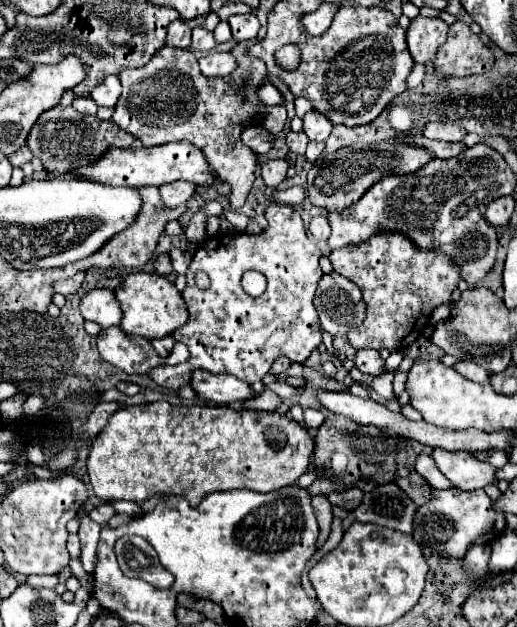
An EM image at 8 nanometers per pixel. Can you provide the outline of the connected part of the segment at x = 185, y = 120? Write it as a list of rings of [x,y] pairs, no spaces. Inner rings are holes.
[[[254,41],[240,43],[240,63],[226,77],[208,79],[200,72],[198,60],[188,49],[162,47],[148,65],[140,69],[126,69],[118,77],[122,81],[122,95],[114,109],[112,121],[142,141],[144,147],[164,145],[170,141],[186,139],[204,151],[212,169],[232,185],[230,205],[240,209],[252,189],[258,167],[258,153],[242,141],[246,127],[262,127],[264,131],[278,135],[286,123],[284,105],[266,105],[256,99],[256,89],[266,81],[266,65],[252,57],[244,57],[244,51]],[[252,79],[252,91],[248,83]]]

